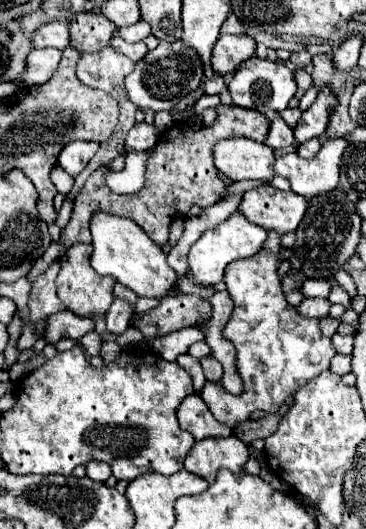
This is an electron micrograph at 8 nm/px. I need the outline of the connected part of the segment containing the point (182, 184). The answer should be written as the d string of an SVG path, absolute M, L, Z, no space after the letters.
M219 104L217 118L213 126L193 126L185 120L175 122L167 132L163 132L161 140L149 150L147 160L147 172L145 172L145 186L135 194L115 194L105 184L105 172L107 168L99 168L89 176L83 190L75 198L75 208L69 224L61 230L61 244L63 248L71 248L77 242L91 242L89 232L89 220L95 212L125 216L131 220L137 220L137 224L149 234L149 238L155 240L155 244L163 246L169 238L169 226L175 218L187 218L189 208L193 204L199 206L211 206L225 194L225 182L219 178L217 168L213 166L213 154L211 148L221 138L229 136L247 136L257 142L265 142L269 134L271 122L265 114L253 110L253 108L237 108L235 104Z

